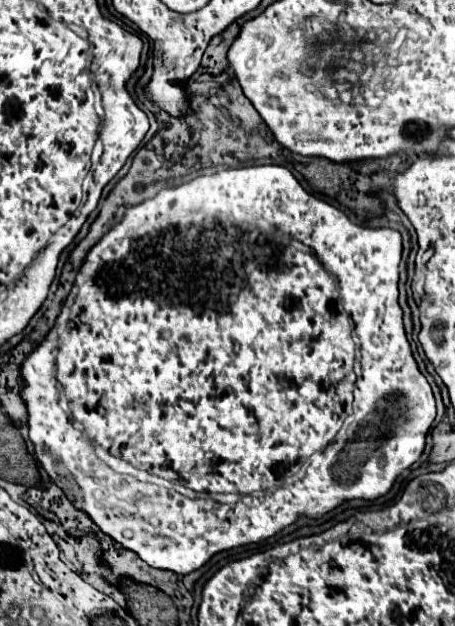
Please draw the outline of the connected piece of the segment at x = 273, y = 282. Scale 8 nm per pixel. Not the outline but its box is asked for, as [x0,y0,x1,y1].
[21,164,435,575]

